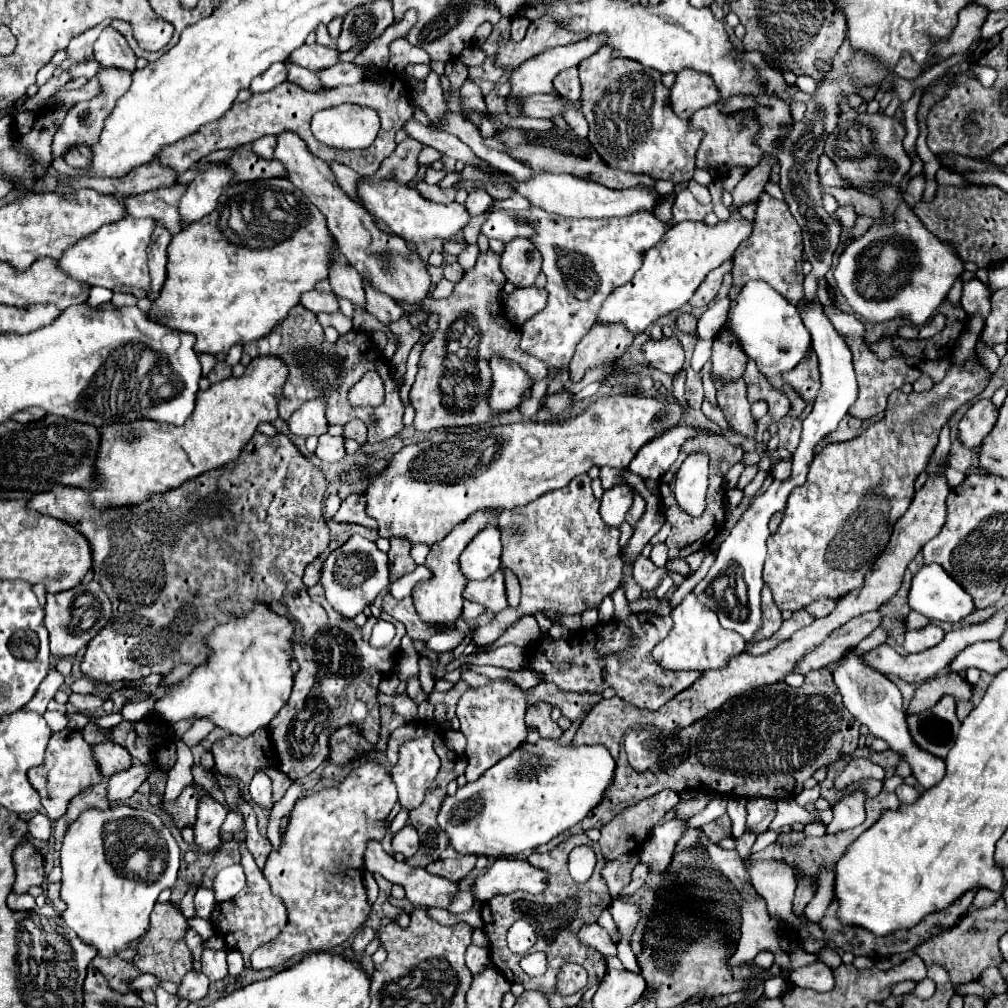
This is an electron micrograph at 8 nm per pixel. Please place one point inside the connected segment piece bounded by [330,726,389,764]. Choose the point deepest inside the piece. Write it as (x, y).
(345, 743)

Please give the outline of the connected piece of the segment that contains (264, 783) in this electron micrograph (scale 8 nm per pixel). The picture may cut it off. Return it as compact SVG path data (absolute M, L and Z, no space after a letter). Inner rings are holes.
M258 772L252 782L250 782L250 796L256 804L262 808L270 810L272 808L272 788L270 788L270 778L264 772Z

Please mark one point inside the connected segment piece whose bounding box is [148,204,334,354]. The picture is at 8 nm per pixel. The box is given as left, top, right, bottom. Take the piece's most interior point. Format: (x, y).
(223, 294)

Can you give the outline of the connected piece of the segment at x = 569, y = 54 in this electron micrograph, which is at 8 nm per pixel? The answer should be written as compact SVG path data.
M590 36L586 40L546 50L544 54L530 58L528 62L520 64L512 74L512 92L514 96L530 96L530 94L556 94L552 80L558 72L576 66L586 56L594 54L604 40L600 36Z

